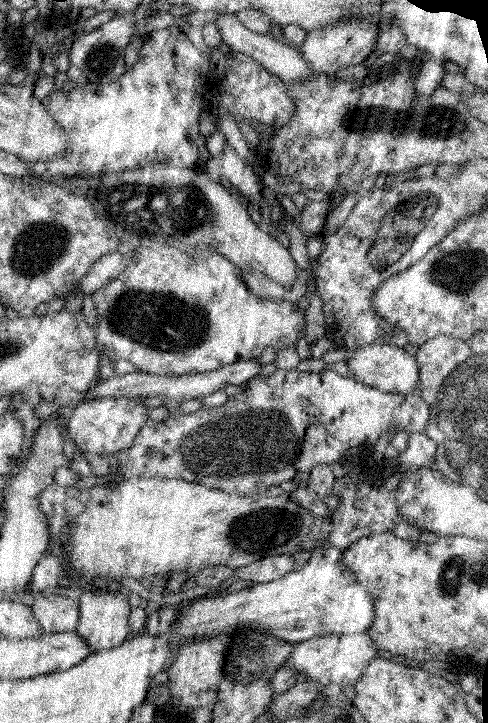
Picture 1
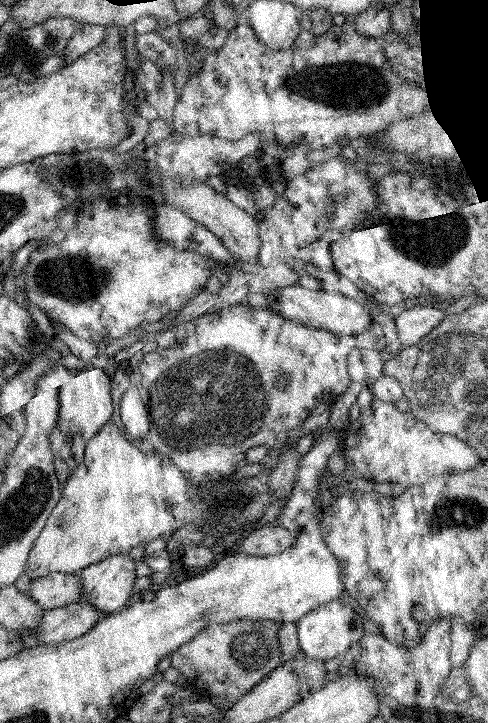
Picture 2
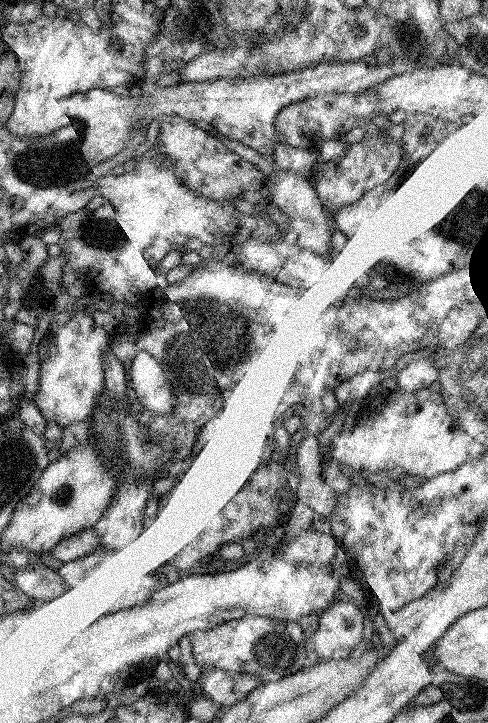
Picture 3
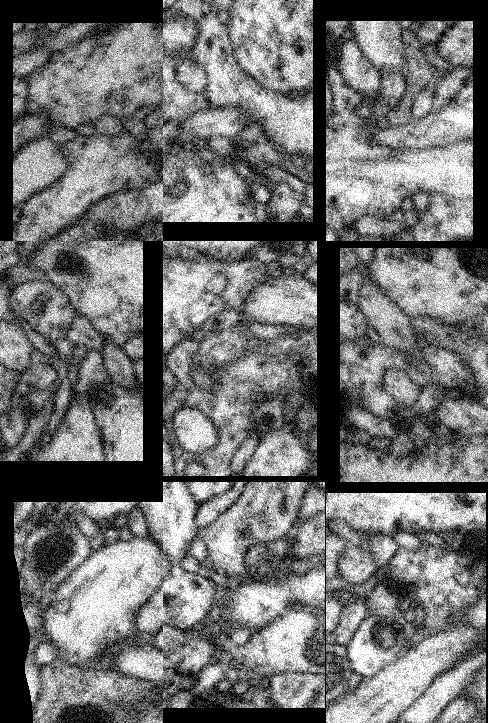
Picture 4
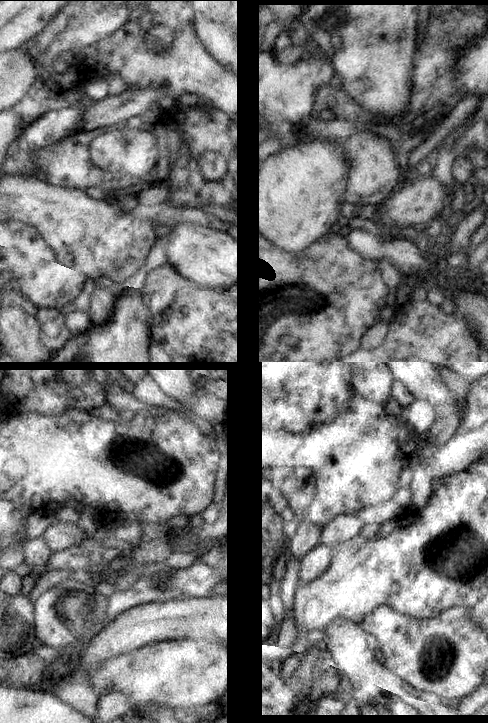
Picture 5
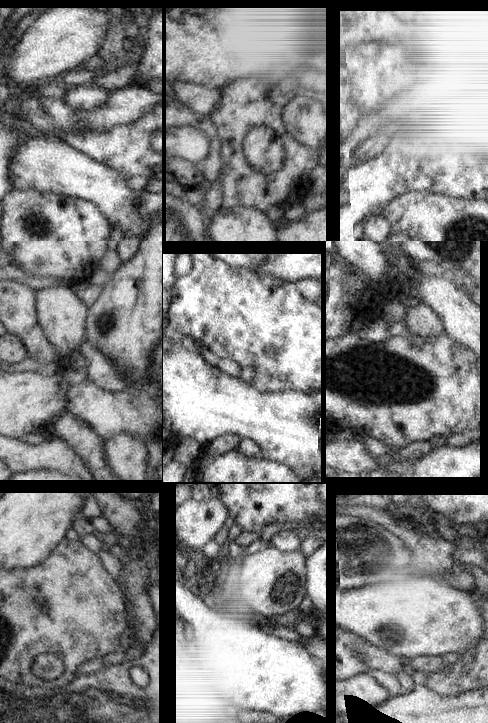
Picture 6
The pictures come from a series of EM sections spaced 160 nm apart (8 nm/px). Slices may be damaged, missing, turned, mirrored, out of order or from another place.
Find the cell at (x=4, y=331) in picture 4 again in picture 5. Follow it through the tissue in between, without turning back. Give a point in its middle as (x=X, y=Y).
(x=19, y=333)

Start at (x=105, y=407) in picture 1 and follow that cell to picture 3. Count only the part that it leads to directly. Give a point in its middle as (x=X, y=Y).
(x=72, y=371)

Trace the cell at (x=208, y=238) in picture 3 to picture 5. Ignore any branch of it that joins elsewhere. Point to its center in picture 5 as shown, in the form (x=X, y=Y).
(x=91, y=241)

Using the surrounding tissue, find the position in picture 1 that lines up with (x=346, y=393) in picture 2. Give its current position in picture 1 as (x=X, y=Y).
(x=372, y=442)

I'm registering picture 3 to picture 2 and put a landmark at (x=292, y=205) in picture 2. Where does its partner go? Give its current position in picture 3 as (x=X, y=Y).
(x=351, y=158)

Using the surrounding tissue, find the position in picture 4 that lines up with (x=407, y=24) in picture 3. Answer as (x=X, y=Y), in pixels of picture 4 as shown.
(x=427, y=91)

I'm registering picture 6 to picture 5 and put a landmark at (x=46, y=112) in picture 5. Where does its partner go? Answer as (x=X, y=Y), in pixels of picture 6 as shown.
(x=102, y=88)

